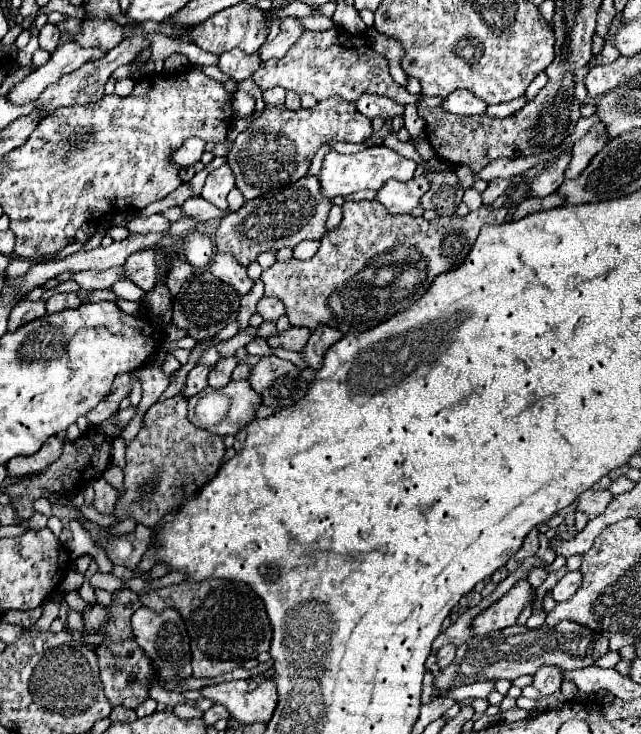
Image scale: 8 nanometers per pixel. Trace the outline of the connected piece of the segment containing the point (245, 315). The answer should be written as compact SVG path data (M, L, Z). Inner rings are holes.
M256 280L254 288L240 302L240 314L238 314L240 330L244 330L248 326L248 320L252 318L252 314L256 314L256 304L262 296L264 296L264 284L262 284L262 280Z

